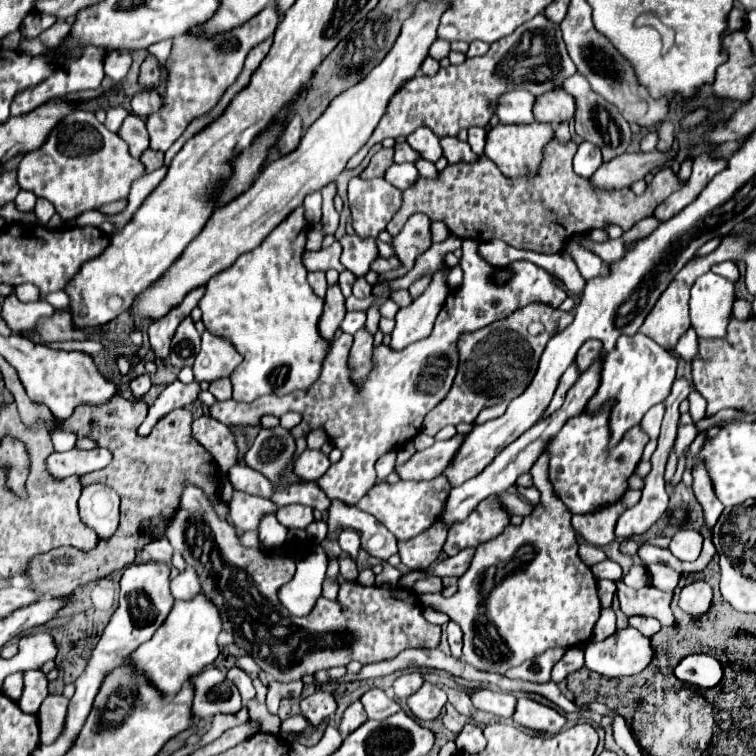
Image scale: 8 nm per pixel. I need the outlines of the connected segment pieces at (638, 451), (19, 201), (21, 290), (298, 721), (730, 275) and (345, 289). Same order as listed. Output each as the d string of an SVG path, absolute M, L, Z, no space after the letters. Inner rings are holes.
M582 412L570 418L545 450L550 454L552 484L560 490L568 488L568 494L558 494L558 496L562 498L562 502L566 502L570 512L588 514L616 502L628 488L626 480L632 476L634 468L638 466L646 442L648 442L648 436L638 426L626 432L626 436L622 438L622 444L606 452L606 444L608 444L606 412L602 412L602 416L586 416Z
M20 190L20 194L16 196L14 202L16 202L16 206L18 206L20 210L28 212L28 210L32 210L34 204L36 204L36 194L34 194L34 192L28 192L28 190Z
M20 284L20 286L16 286L16 296L20 298L20 302L36 302L38 288L34 284Z
M300 714L290 716L290 718L286 718L286 720L282 722L282 726L280 726L280 736L284 738L286 732L300 732L300 730L304 730L306 726L308 726L306 716L300 716Z
M722 262L722 264L714 266L712 272L718 274L718 276L722 276L722 278L726 278L726 280L730 280L730 282L738 282L738 278L740 278L736 262Z
M344 270L344 272L340 274L340 288L342 288L342 294L344 294L346 298L352 294L352 284L354 284L354 280L356 280L356 276L354 276L350 270Z

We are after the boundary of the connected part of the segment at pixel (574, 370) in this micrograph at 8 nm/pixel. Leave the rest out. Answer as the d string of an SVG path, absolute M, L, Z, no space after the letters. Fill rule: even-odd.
M572 362L572 364L568 366L568 370L566 370L566 372L562 374L562 378L560 378L560 384L558 384L558 388L556 388L556 394L554 394L552 402L550 402L550 410L546 410L546 416L548 416L550 412L554 412L554 410L558 410L558 408L562 406L566 392L570 390L570 386L574 386L574 382L578 380L578 376L580 376L578 364Z

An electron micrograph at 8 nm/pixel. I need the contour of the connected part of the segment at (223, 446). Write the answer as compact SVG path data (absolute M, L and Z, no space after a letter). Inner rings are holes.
M204 414L194 420L192 436L206 446L206 450L214 456L222 472L228 472L232 466L238 464L238 446L236 436L230 426L218 422L210 414Z

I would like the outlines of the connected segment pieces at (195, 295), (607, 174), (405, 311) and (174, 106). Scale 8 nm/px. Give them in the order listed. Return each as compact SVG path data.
M194 288L194 290L190 290L178 306L170 308L170 312L166 316L154 318L150 322L150 328L148 328L150 346L156 352L158 360L168 358L170 340L172 340L178 324L192 312L192 308L198 304L198 300L200 300L200 296L204 296L204 292L206 292L206 288Z
M674 150L670 154L662 152L648 152L648 154L622 154L608 162L604 162L590 178L592 186L598 190L618 190L618 188L632 188L636 180L642 180L648 172L656 166L666 164L674 158Z
M442 268L432 276L432 284L428 290L416 298L410 306L400 308L396 314L396 328L392 330L392 342L390 346L400 350L408 344L426 338L432 328L438 312L442 310L442 304L446 302L448 288L442 276Z
M266 6L262 12L258 12L254 18L250 18L246 24L218 34L210 40L194 38L194 36L180 36L174 38L172 52L166 60L168 68L168 82L164 98L164 108L160 112L150 114L146 120L148 132L150 132L150 148L166 152L186 130L186 126L192 122L192 118L206 114L222 96L222 92L238 78L242 72L242 64L248 56L248 52L260 44L262 40L274 36L282 16L276 6Z

